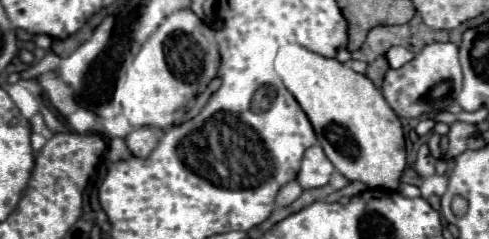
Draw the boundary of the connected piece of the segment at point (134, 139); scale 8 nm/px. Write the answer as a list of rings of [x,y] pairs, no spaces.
[[[137,128],[125,136],[125,142],[133,156],[147,158],[151,154],[151,150],[157,146],[157,136],[151,128]]]

